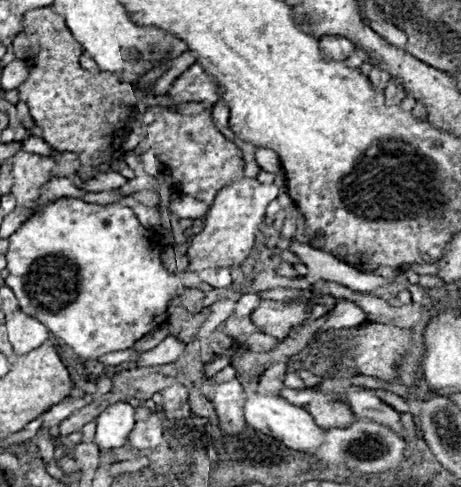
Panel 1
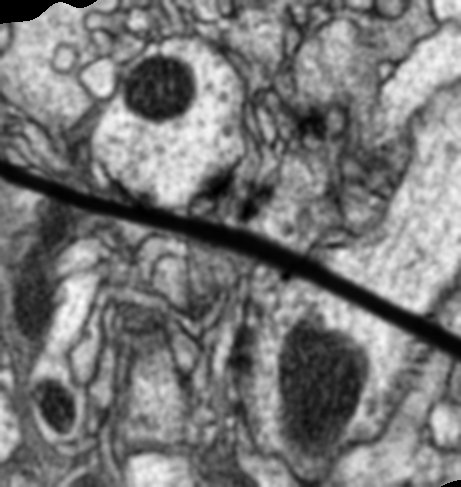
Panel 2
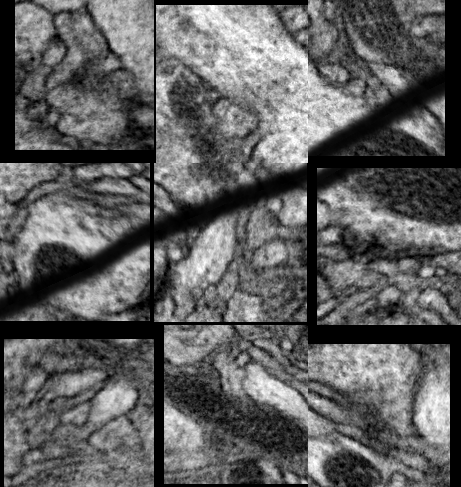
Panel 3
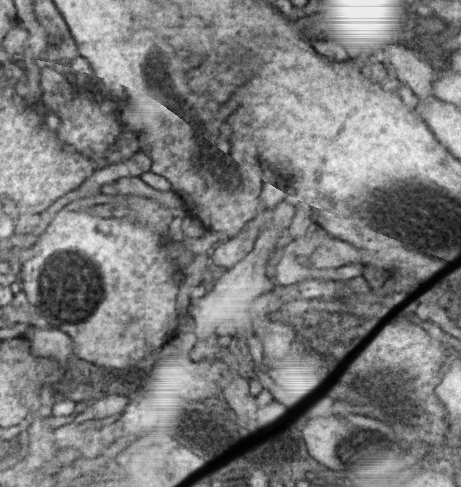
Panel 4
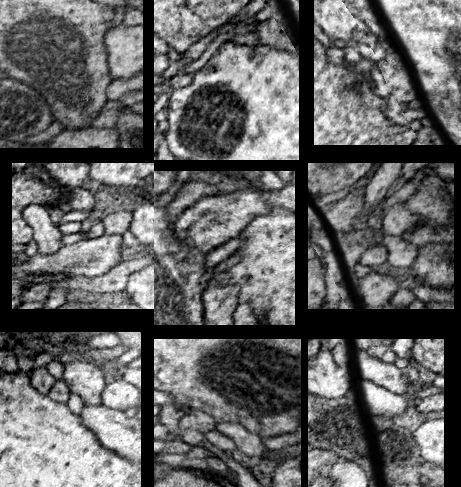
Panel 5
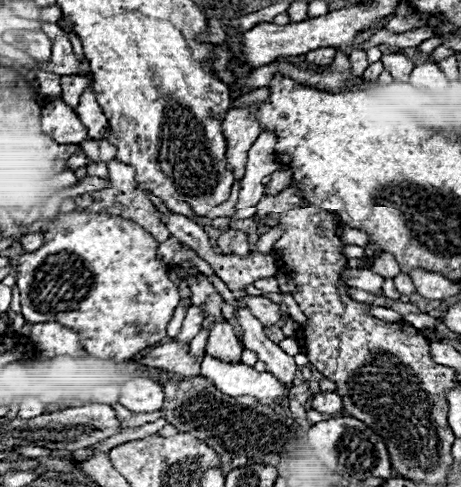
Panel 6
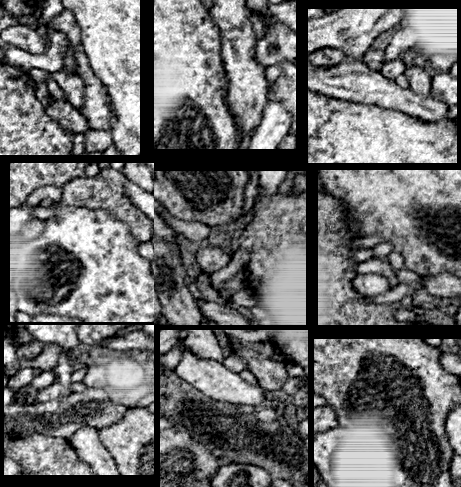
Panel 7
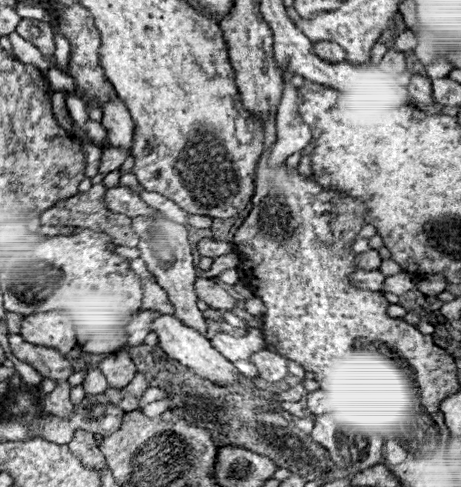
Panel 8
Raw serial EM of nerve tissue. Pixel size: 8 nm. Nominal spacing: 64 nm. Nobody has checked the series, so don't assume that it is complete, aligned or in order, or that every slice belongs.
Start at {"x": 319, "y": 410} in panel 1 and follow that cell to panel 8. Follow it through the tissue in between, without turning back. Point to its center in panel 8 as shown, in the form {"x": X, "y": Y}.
{"x": 320, "y": 403}

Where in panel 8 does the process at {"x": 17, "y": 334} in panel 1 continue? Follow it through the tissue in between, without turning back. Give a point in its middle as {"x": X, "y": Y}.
{"x": 52, "y": 328}

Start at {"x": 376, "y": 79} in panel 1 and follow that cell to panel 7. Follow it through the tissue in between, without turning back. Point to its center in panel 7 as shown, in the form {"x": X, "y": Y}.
{"x": 374, "y": 59}

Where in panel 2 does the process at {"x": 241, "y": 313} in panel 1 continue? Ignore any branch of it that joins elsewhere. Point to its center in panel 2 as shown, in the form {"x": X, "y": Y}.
{"x": 159, "y": 246}

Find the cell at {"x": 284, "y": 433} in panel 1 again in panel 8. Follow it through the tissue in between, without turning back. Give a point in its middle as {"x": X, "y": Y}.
{"x": 188, "y": 346}

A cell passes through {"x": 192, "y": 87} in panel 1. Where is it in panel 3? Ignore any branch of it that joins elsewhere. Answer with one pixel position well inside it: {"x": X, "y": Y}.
{"x": 235, "y": 117}

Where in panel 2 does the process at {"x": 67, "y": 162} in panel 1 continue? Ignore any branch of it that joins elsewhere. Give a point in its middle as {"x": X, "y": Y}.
{"x": 282, "y": 85}

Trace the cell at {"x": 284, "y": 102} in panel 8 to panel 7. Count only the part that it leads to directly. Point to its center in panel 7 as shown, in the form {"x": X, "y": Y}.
{"x": 275, "y": 124}

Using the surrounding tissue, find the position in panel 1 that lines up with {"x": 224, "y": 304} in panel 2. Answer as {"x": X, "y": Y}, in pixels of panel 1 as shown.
{"x": 310, "y": 270}

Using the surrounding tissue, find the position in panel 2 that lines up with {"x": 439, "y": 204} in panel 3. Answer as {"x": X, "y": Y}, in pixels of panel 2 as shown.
{"x": 299, "y": 416}

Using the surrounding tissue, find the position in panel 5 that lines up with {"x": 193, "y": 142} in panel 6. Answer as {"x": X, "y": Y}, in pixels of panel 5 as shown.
{"x": 168, "y": 305}

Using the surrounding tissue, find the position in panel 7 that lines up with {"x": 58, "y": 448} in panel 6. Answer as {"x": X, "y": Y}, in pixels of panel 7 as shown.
{"x": 53, "y": 436}

